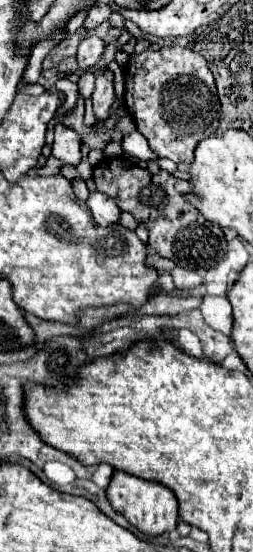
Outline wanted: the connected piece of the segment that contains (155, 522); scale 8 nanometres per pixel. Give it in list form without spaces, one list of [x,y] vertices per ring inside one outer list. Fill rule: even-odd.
[[[113,472],[113,478],[105,492],[107,492],[107,500],[111,502],[113,510],[123,514],[139,532],[147,536],[159,536],[159,534],[175,530],[179,512],[177,512],[177,498],[169,488],[155,484],[155,482],[141,480],[125,472]]]

